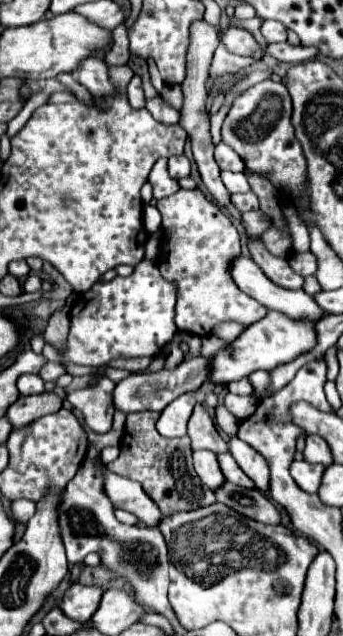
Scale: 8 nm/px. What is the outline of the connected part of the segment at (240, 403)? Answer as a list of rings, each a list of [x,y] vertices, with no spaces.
[[[227,393],[225,397],[223,397],[223,403],[225,403],[225,407],[237,417],[237,419],[245,419],[245,417],[249,417],[255,409],[257,409],[257,399],[253,397],[237,397],[237,395],[233,395],[233,393]]]

